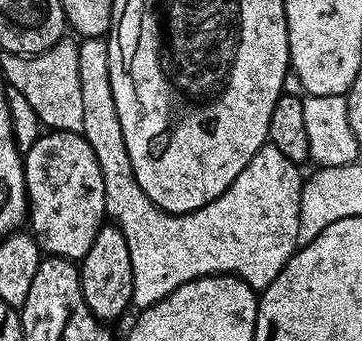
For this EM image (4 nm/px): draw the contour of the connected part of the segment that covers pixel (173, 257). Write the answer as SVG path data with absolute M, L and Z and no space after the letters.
M86 37L78 44L78 79L82 79L82 123L86 127L96 125L97 131L104 133L104 153L102 149L104 211L105 214L119 226L122 233L126 235L126 245L130 247L130 267L134 271L134 295L132 296L132 305L135 306L137 310L149 309L154 302L162 300L166 295L170 295L170 291L182 287L182 283L193 281L199 277L231 275L240 277L252 289L257 291L264 290L270 283L274 283L274 279L278 279L282 267L286 267L286 263L292 258L293 253L295 253L298 248L300 192L305 182L302 173L300 177L300 172L302 172L301 166L296 165L290 159L286 159L286 155L282 155L282 151L278 151L278 147L266 143L256 152L254 159L250 159L250 163L246 163L246 167L242 167L242 175L238 175L238 179L234 179L234 183L230 183L230 187L225 193L218 195L218 199L206 203L206 207L196 209L192 213L164 213L148 198L146 191L142 191L142 187L138 187L138 179L134 179L134 167L130 163L130 155L126 151L126 139L122 139L122 123L118 123L118 107L114 107L114 91L110 87L110 51L108 50L108 46L109 42L105 40L104 37Z

